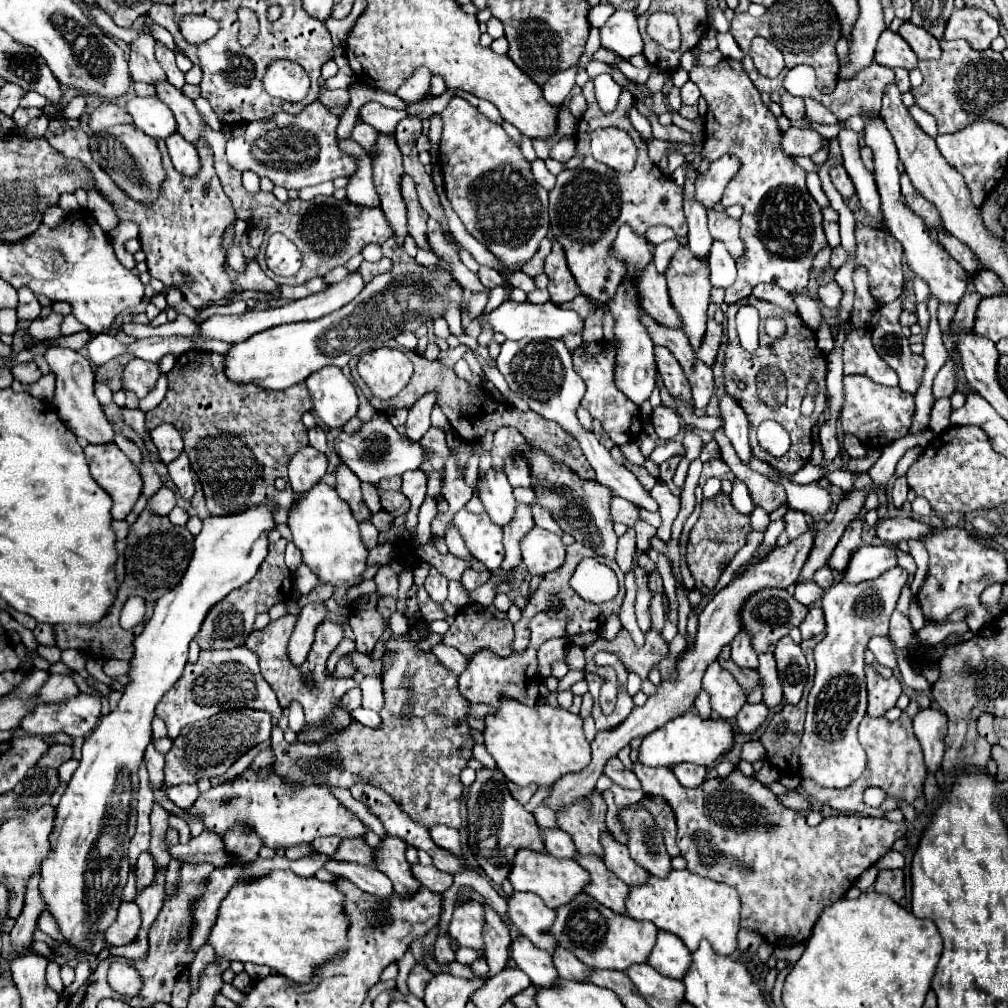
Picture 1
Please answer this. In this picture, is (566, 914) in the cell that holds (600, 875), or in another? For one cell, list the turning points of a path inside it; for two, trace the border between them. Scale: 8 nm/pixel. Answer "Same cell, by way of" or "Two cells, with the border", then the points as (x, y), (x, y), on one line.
Two cells, with the border (584, 892), (587, 892), (593, 899), (606, 905), (609, 909), (617, 913), (626, 914)

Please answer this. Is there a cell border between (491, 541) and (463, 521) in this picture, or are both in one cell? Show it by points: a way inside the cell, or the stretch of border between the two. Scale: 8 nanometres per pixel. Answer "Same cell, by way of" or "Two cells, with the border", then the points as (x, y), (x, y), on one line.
Same cell, by way of (479, 538)

